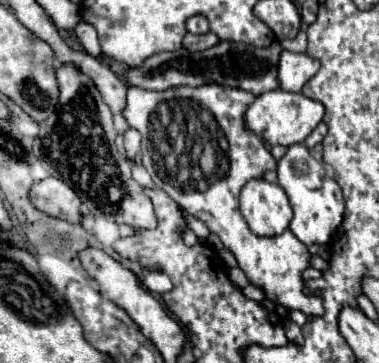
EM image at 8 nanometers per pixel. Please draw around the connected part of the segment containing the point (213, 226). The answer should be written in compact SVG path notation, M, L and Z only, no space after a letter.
M202 84L202 86L178 86L164 92L148 92L142 88L130 88L126 98L126 108L122 116L128 126L138 130L142 136L142 162L148 168L154 184L162 188L172 200L176 200L190 216L202 220L210 232L218 234L222 244L236 256L238 266L246 272L248 280L260 286L268 300L286 306L288 310L300 310L308 316L320 316L322 300L318 296L304 294L302 270L310 266L310 252L290 230L280 236L260 238L254 236L238 210L238 194L242 186L250 180L262 178L268 170L276 170L276 160L264 142L244 128L242 116L246 108L256 100L256 96L242 88L230 88L222 84Z

